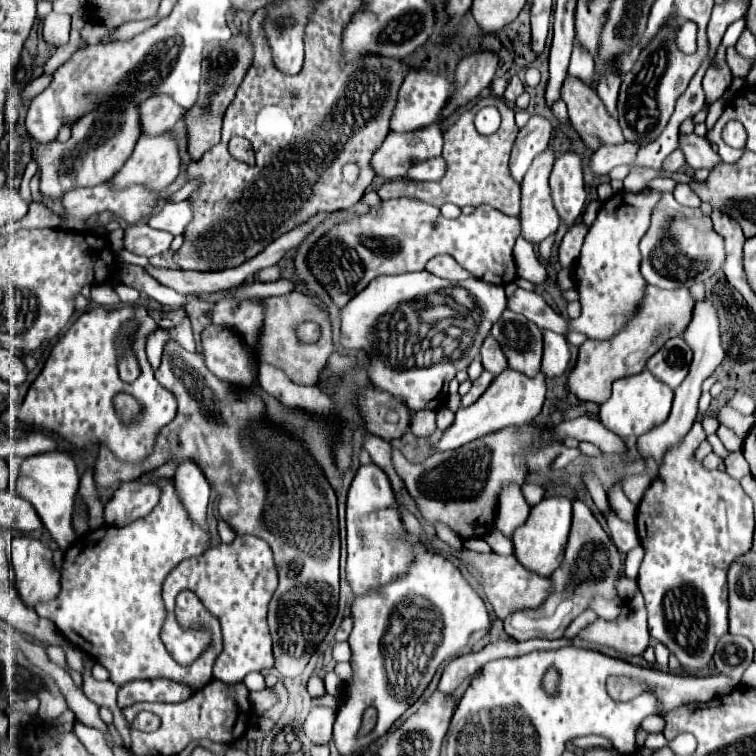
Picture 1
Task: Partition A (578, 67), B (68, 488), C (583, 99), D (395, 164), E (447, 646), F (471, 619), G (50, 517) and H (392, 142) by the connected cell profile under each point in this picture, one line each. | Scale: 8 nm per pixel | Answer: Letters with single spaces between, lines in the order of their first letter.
A
B G
C
D H
E F

